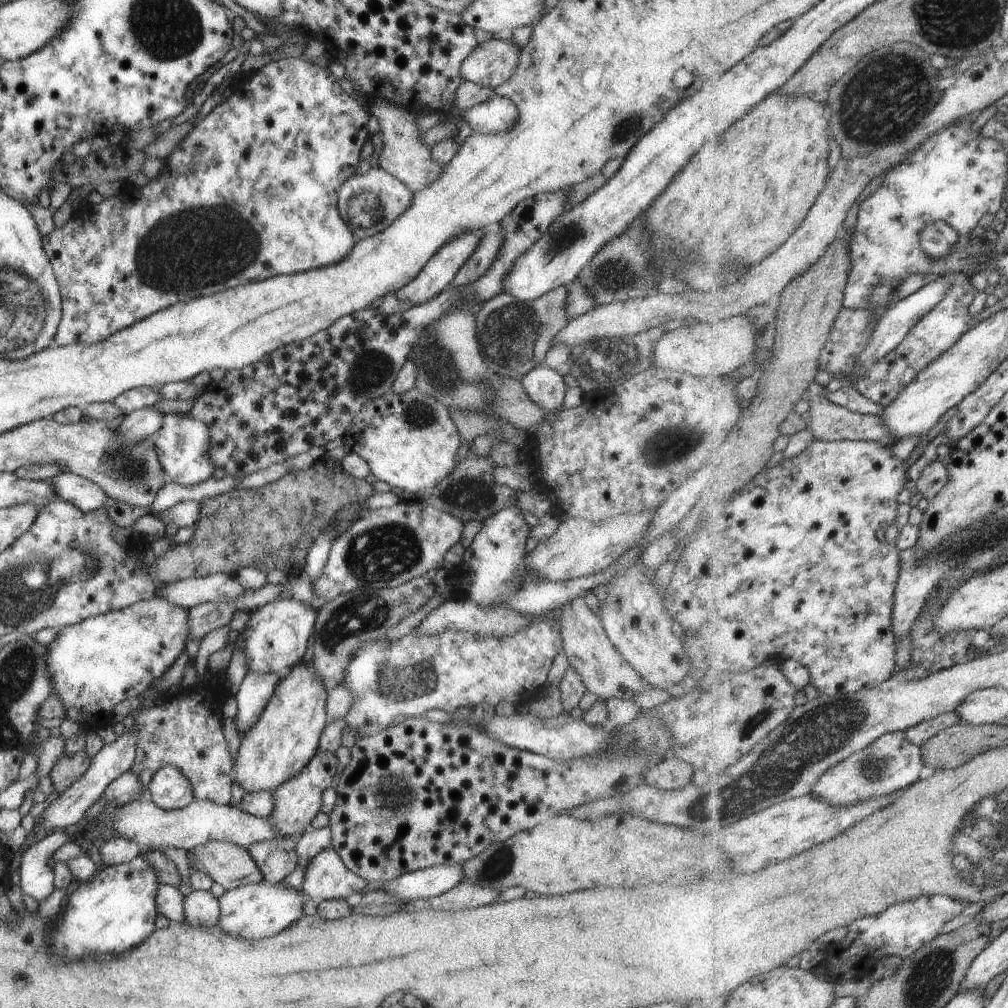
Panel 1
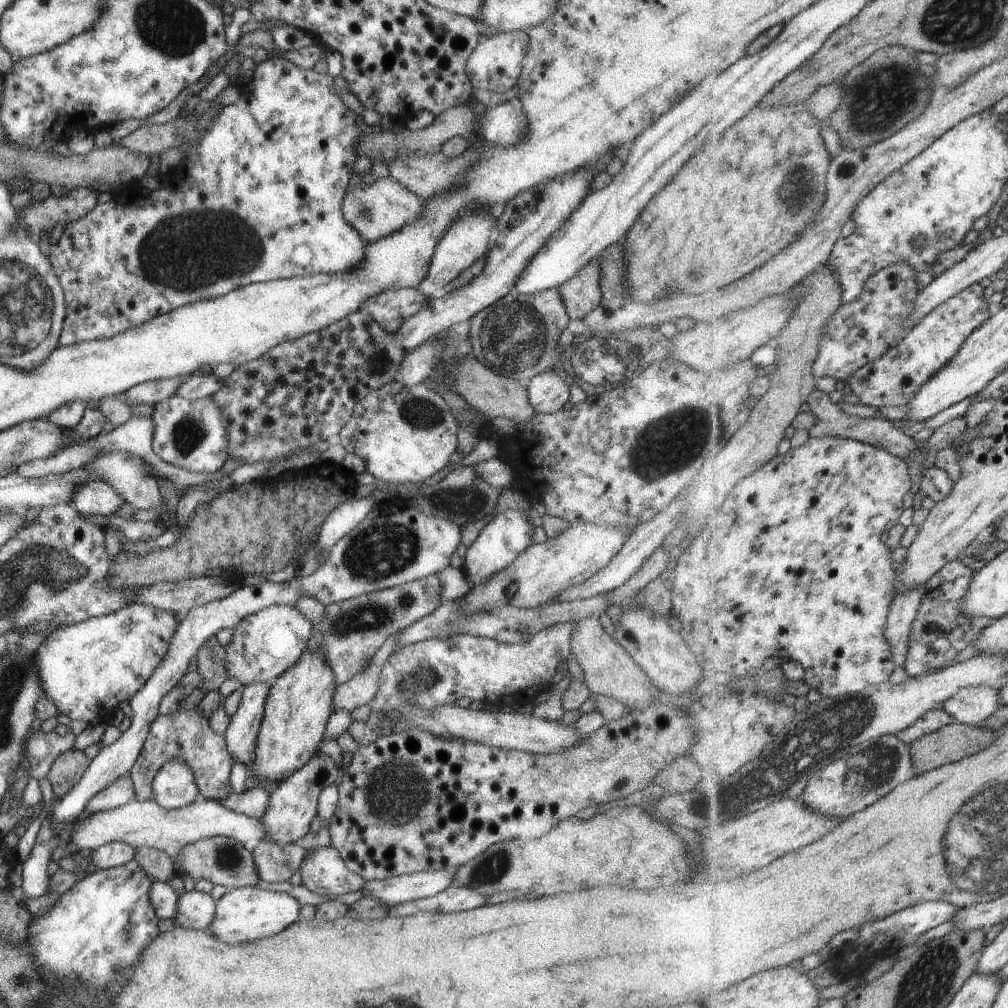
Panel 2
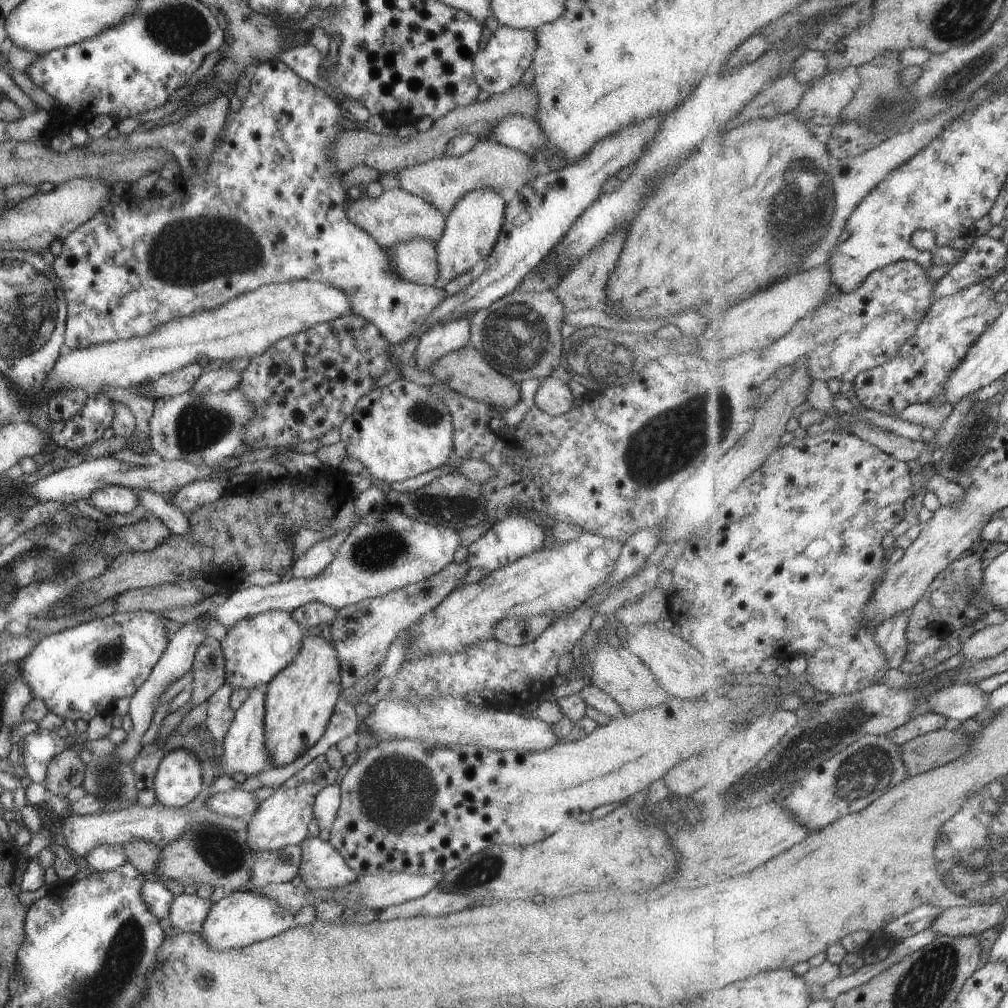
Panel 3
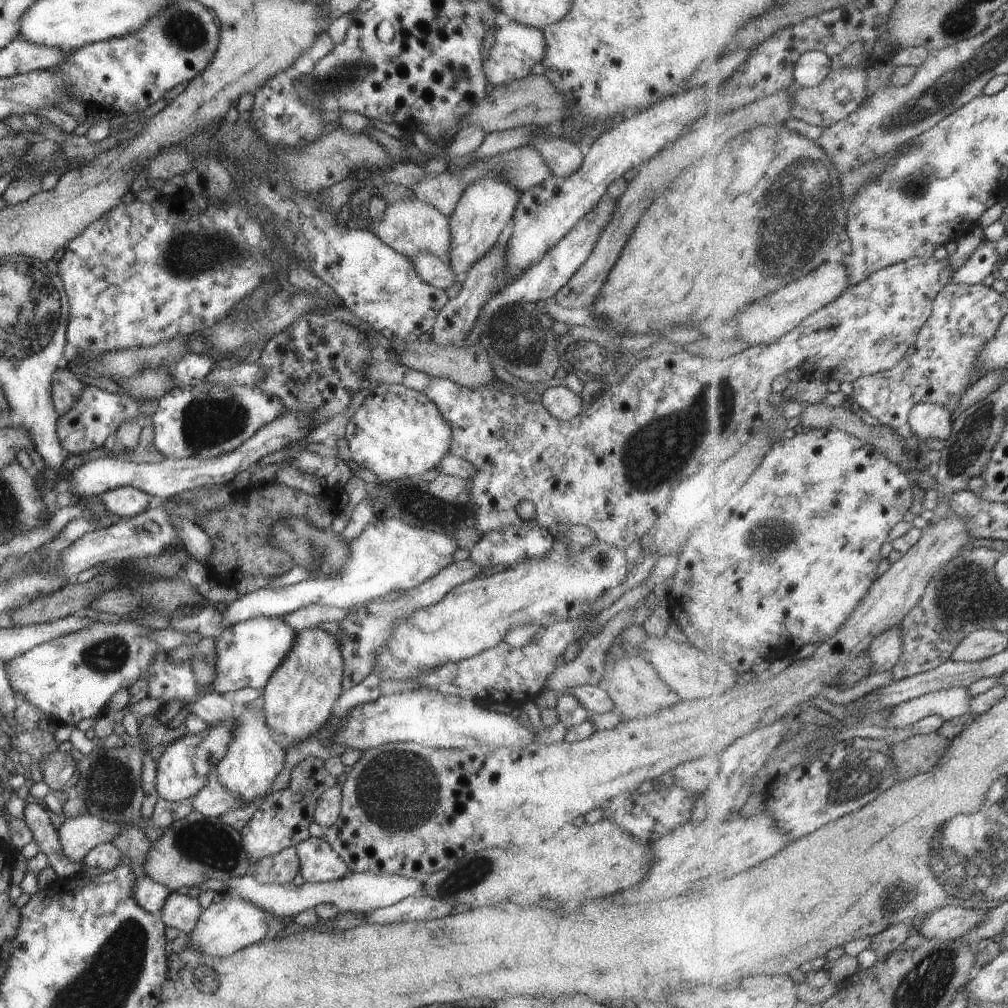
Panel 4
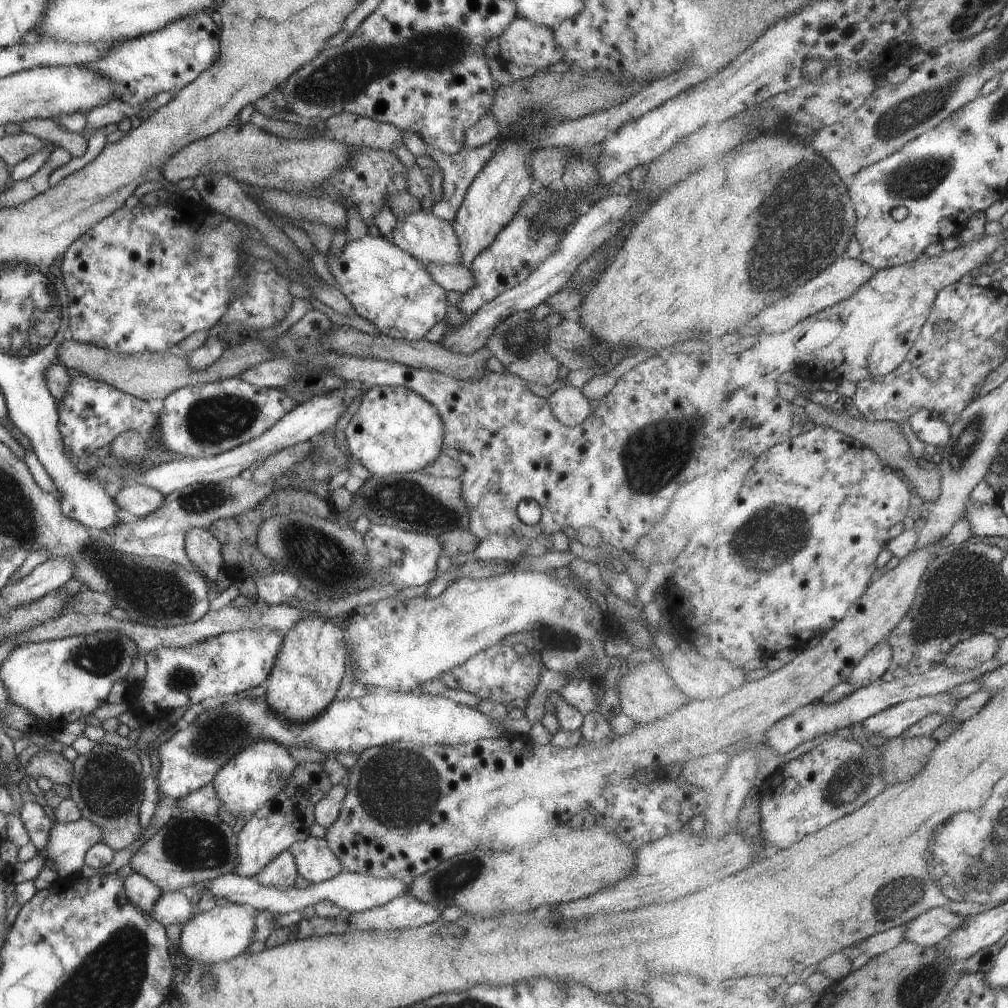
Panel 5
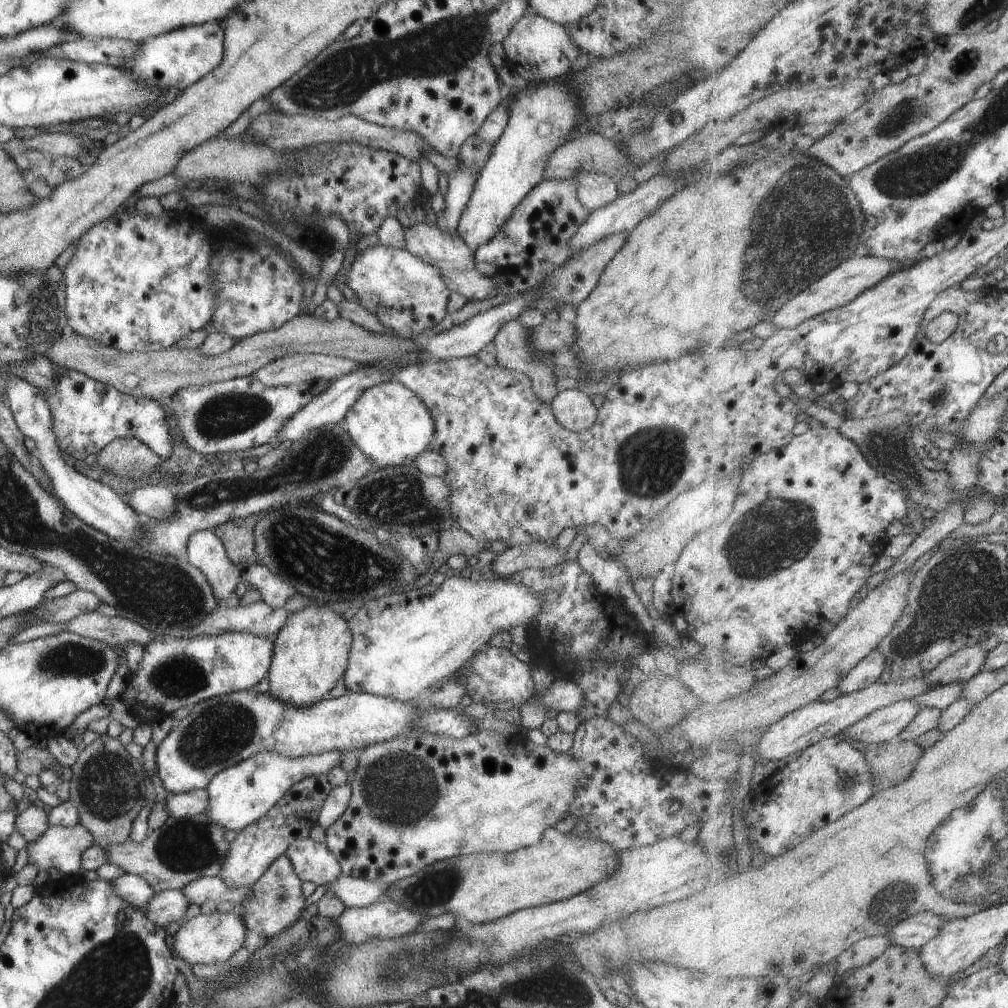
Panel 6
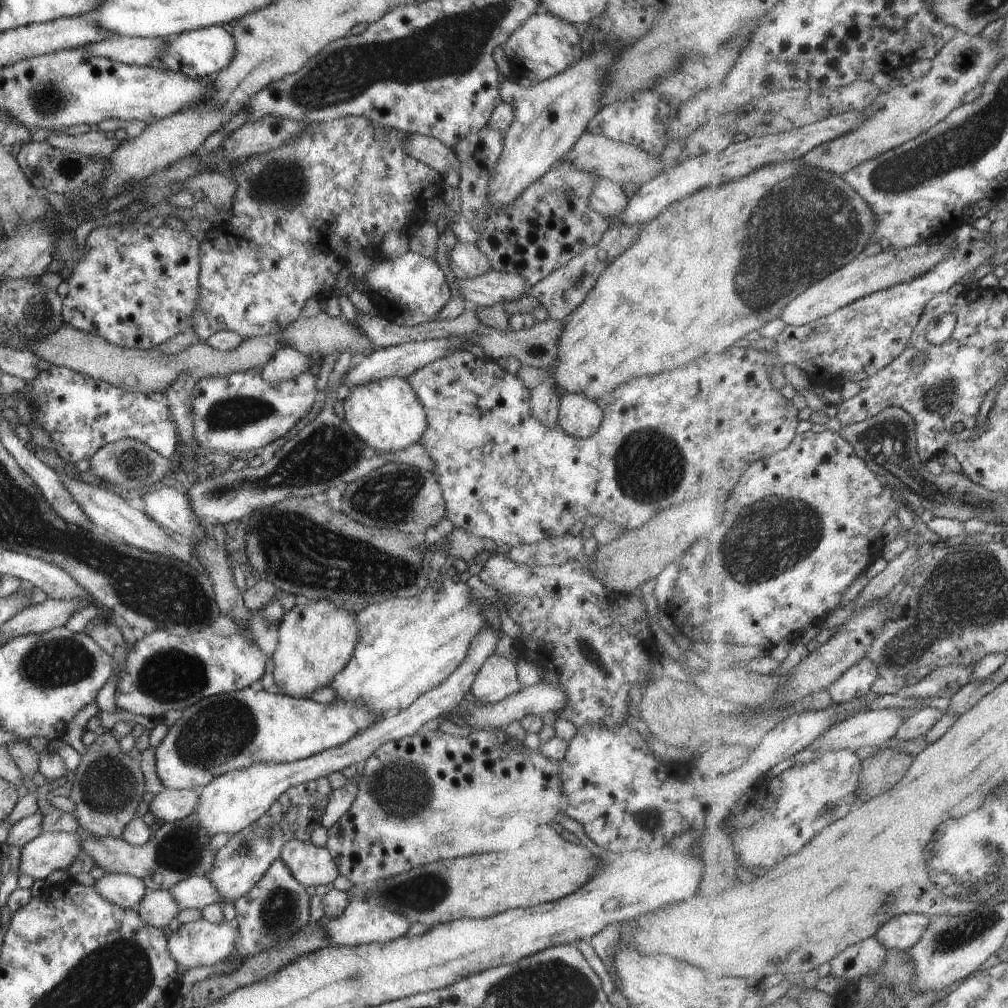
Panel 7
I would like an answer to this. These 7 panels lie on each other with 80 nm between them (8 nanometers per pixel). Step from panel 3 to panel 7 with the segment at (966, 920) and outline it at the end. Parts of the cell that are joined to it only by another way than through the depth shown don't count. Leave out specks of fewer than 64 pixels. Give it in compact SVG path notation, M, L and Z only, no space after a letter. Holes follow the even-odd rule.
M909 913L888 920L878 930L875 938L885 945L887 950L908 951L915 946L931 922L930 915Z

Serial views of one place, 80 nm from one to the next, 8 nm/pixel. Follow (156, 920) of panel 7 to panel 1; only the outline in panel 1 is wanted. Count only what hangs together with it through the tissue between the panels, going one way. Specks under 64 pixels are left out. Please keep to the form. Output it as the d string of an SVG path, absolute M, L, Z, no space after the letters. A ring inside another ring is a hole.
M191 891L183 897L183 922L194 927L210 927L219 916L218 898L210 891Z

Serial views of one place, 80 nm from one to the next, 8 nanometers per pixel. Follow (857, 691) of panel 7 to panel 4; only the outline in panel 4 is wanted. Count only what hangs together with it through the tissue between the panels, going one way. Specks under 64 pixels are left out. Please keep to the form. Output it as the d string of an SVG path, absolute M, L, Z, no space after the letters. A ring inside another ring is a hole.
M900 626L879 635L868 652L870 674L889 672L895 667L903 654L903 643Z

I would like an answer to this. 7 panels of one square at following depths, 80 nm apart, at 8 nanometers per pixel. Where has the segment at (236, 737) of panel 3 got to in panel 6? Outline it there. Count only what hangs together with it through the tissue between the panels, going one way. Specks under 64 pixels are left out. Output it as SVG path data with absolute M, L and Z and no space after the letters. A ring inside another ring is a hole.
M267 751L251 755L233 766L220 770L211 778L204 788L208 799L203 813L213 824L224 828L225 832L237 833L262 817L292 784L306 776L326 775L332 768L339 767L343 755L339 751L325 751L318 755L295 758Z

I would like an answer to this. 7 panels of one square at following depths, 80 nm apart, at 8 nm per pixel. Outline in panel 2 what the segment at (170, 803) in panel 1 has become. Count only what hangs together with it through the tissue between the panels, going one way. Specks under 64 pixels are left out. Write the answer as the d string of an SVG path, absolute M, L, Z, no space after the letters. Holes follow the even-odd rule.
M167 759L149 785L150 797L164 809L176 809L198 799L193 771L185 761Z

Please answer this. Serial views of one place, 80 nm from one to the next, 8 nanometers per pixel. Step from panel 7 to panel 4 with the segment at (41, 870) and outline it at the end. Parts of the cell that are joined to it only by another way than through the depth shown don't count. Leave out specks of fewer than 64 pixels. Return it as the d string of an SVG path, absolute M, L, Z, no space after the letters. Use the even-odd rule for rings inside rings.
M81 815L75 818L65 818L56 830L58 846L70 861L81 863L86 852L101 843L112 842L112 838L120 833L120 827L115 823L102 821L91 815Z

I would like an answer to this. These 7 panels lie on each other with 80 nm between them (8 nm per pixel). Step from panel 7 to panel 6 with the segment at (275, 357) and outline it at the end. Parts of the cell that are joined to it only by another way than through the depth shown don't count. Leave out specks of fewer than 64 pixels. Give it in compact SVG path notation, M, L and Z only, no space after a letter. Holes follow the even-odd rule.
M291 353L280 356L251 374L268 387L310 383L318 378L338 379L360 364L343 357Z

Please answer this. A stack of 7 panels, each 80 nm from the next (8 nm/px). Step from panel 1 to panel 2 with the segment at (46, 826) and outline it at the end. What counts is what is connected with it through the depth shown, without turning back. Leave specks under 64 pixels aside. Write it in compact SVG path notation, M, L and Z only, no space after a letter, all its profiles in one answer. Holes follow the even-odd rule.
M393 500L375 504L372 509L359 521L355 528L352 528L345 536L342 536L328 550L327 558L306 577L293 577L289 581L274 583L273 581L261 581L255 585L242 585L235 589L222 599L213 599L208 603L199 605L189 609L183 614L176 627L176 632L172 636L165 656L155 667L151 676L141 685L141 688L135 692L128 700L131 709L130 725L127 730L108 746L102 746L97 755L89 761L87 768L83 771L82 777L77 784L74 784L61 798L53 803L52 822L75 822L81 818L86 800L91 798L96 792L107 786L118 777L125 776L130 772L131 765L135 762L145 737L148 733L149 725L158 715L157 706L161 700L161 696L174 687L179 678L187 671L187 664L193 658L196 650L209 637L215 636L217 630L228 627L233 628L239 619L255 614L257 611L263 610L271 605L285 605L295 607L301 597L311 597L326 607L331 603L338 603L359 595L366 595L381 589L388 589L395 585L402 585L415 579L426 577L427 575L440 572L449 564L449 556L460 542L460 528L451 521L438 519L435 517L425 516L419 509L413 508L406 504L404 500Z

